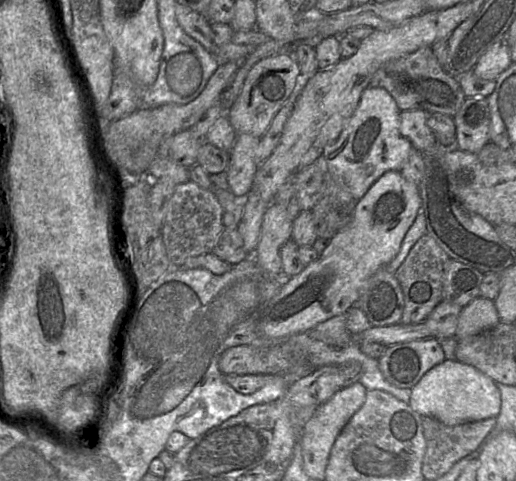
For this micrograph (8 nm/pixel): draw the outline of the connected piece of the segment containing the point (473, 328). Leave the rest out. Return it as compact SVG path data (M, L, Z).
M477 297L463 307L453 337L459 341L478 335L497 326L500 322L494 302L486 298Z

